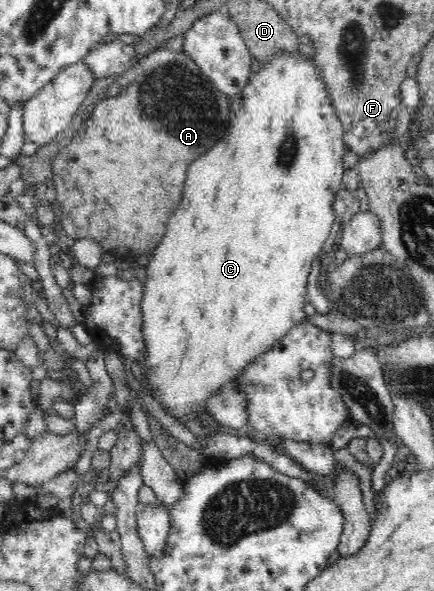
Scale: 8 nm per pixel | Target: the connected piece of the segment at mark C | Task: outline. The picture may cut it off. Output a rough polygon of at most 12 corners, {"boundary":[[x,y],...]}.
{"boundary":[[276,53],[145,266],[181,421],[307,317],[344,129]]}

